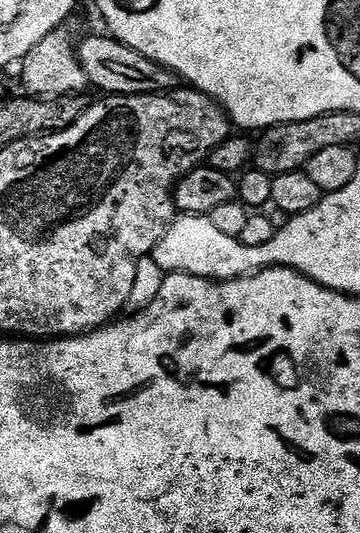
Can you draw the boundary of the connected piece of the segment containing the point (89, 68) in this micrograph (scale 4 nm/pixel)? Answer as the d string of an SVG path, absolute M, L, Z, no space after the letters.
M87 37L78 42L77 52L88 82L96 85L100 94L132 97L138 93L166 93L176 88L177 78L170 69L145 59L145 55L133 51L133 47L121 43L116 37Z

